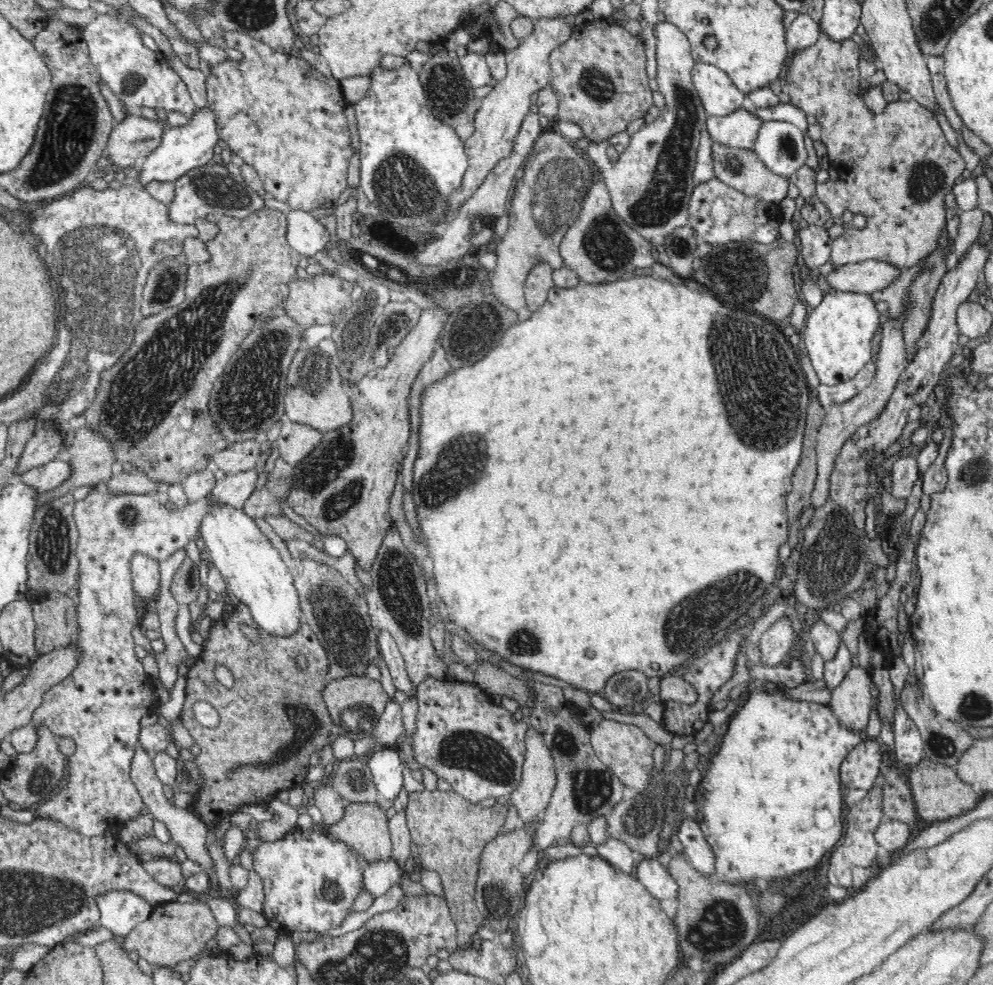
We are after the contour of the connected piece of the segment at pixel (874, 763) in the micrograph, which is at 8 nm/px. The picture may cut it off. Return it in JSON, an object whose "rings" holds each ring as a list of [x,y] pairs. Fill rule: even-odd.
{"rings":[[[865,738],[860,741],[840,763],[841,784],[846,788],[870,790],[878,780],[880,772],[885,772],[882,747],[879,739]]]}

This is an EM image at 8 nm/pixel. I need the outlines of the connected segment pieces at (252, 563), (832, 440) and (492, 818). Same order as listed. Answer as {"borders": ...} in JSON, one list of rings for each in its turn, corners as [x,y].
{"borders":[[[[212,503],[202,517],[199,541],[210,553],[210,563],[220,571],[227,594],[247,605],[264,632],[288,635],[298,628],[301,606],[292,575],[273,542],[260,530],[253,517],[228,503]]],[[[907,291],[902,298],[901,316],[896,319],[889,319],[882,325],[882,341],[880,342],[880,350],[876,354],[876,376],[870,384],[859,392],[859,394],[848,400],[846,403],[830,408],[825,417],[821,420],[821,425],[818,429],[818,436],[816,441],[816,486],[811,493],[811,506],[822,506],[828,498],[828,492],[831,488],[831,474],[834,470],[834,464],[842,445],[850,436],[858,430],[862,424],[868,424],[872,419],[875,419],[880,412],[886,408],[892,391],[894,390],[896,381],[900,374],[906,368],[907,347],[904,343],[904,333],[902,333],[902,323],[905,317],[905,312],[909,309],[909,298],[907,298]]],[[[452,788],[449,791],[424,789],[424,792],[414,792],[409,796],[408,831],[412,843],[418,848],[421,864],[424,868],[437,872],[441,878],[448,912],[457,929],[459,948],[468,948],[476,944],[473,936],[480,926],[487,925],[486,917],[476,905],[474,885],[477,882],[480,856],[488,842],[492,842],[494,837],[501,833],[507,813],[504,805],[497,804],[489,809],[465,799]]]]}

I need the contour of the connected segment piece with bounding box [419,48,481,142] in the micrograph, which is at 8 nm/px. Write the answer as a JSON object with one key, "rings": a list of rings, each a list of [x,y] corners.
{"rings":[[[442,48],[420,68],[419,79],[426,93],[427,104],[435,116],[452,127],[462,142],[466,142],[474,132],[474,115],[481,105],[481,99],[474,95],[474,88],[466,80],[461,64],[447,49]]]}

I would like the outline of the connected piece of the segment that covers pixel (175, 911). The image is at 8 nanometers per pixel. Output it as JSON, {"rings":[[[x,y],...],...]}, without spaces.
{"rings":[[[170,901],[158,903],[153,906],[150,916],[145,921],[138,923],[122,940],[123,948],[127,953],[134,949],[140,958],[146,959],[153,966],[170,966],[182,962],[182,960],[195,958],[202,953],[206,942],[215,936],[218,926],[214,914],[206,902],[181,903]]]}

